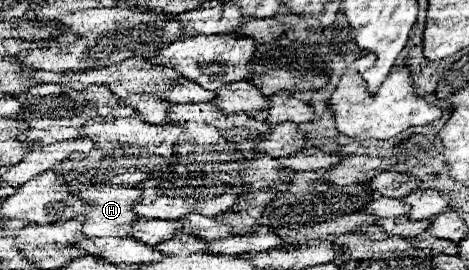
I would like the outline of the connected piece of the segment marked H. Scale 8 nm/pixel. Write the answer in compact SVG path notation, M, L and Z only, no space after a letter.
M68 186L68 192L78 196L86 210L82 212L82 234L84 236L128 236L130 226L138 220L138 216L132 212L132 206L140 200L142 190L138 188L122 188L122 186Z

